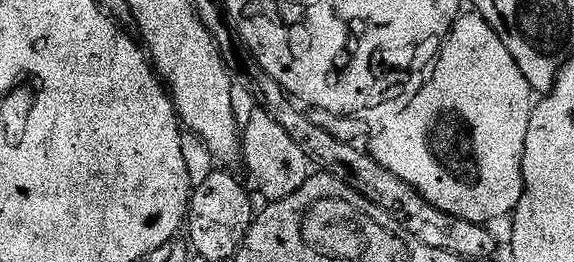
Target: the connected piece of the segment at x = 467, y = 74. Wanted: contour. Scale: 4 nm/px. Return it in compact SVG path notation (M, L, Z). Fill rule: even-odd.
M479 18L478 20L459 20L456 24L456 32L448 39L448 48L444 48L444 56L440 56L440 68L436 68L436 76L423 88L412 106L408 106L408 113L400 116L397 124L390 126L390 131L381 140L376 140L376 156L381 156L380 163L383 168L390 170L390 174L398 174L402 182L414 186L426 202L438 206L446 214L454 214L458 218L466 218L466 222L474 222L485 226L491 225L491 220L500 220L511 217L524 196L524 147L526 146L526 130L530 130L530 118L534 107L534 93L531 86L522 78L522 70L518 70L518 62L506 50L502 38L491 26Z

